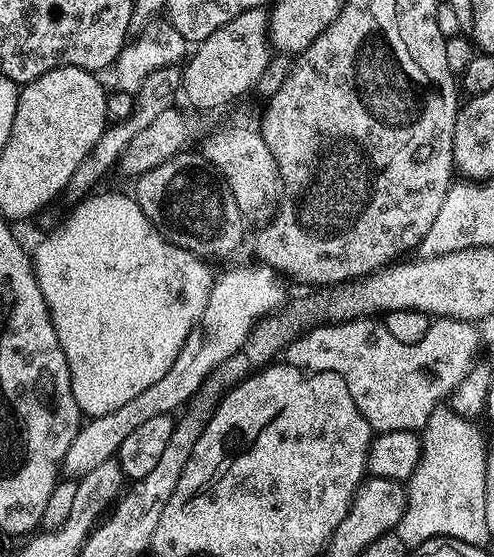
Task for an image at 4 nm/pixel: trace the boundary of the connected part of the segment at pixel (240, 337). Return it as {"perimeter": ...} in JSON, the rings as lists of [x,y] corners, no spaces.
{"perimeter":[[[254,264],[231,269],[214,278],[207,306],[200,315],[199,322],[193,327],[193,331],[189,331],[173,367],[169,367],[169,371],[165,371],[165,375],[161,375],[161,379],[157,379],[153,387],[145,387],[141,395],[117,407],[117,411],[92,417],[80,428],[61,466],[68,478],[78,479],[89,475],[89,471],[101,467],[101,463],[112,460],[118,454],[121,443],[125,443],[125,439],[129,439],[129,435],[133,435],[133,431],[137,431],[141,423],[146,423],[157,415],[174,414],[182,410],[207,378],[218,370],[215,368],[242,350],[251,330],[284,304],[283,289],[279,286],[280,276],[265,264]]]}

